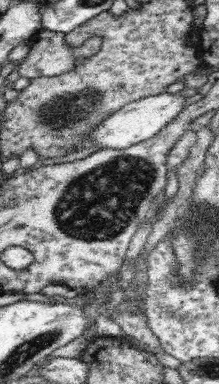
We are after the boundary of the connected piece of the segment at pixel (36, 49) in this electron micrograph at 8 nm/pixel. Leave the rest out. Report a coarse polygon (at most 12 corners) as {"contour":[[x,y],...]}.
{"contour":[[62,32],[35,33],[18,66],[28,79],[59,76],[100,51],[100,36],[78,47]]}

